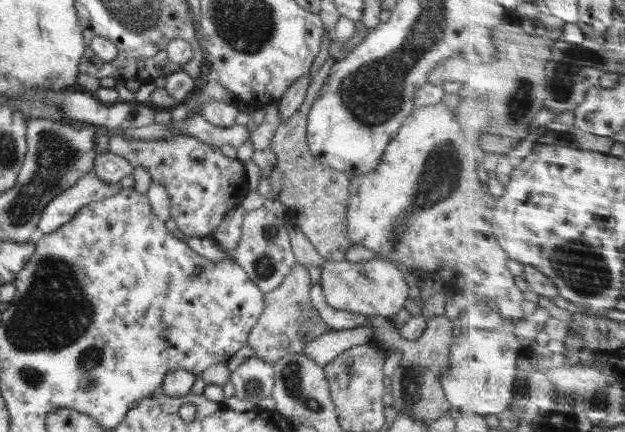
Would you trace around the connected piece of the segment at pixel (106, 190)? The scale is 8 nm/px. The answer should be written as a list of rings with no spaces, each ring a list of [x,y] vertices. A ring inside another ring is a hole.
[[[93,169],[79,178],[79,182],[75,183],[75,186],[60,191],[60,194],[45,206],[38,228],[43,234],[54,233],[64,223],[71,221],[81,207],[86,206],[87,203],[105,199],[122,189],[120,183],[107,185],[100,181]]]

